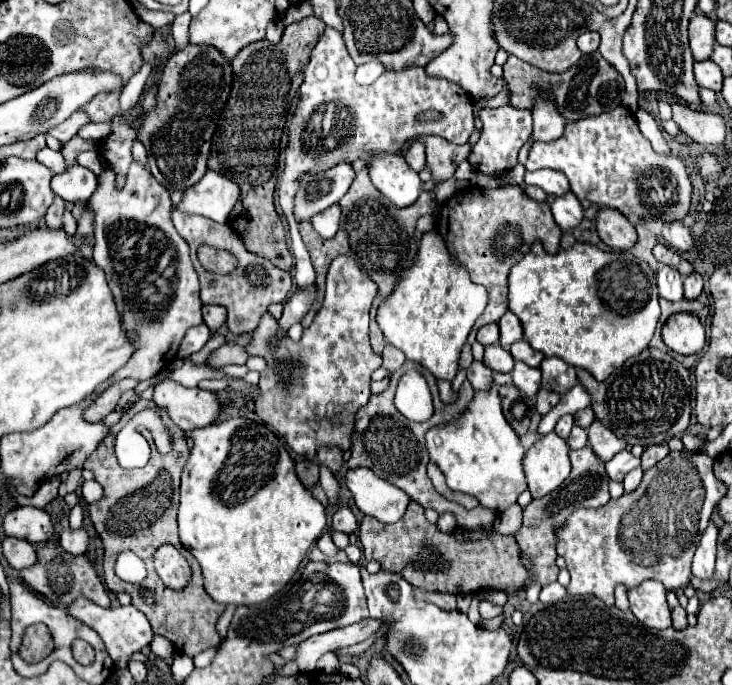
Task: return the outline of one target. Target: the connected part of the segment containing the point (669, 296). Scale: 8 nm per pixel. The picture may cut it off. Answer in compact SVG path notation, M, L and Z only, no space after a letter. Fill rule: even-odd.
M664 266L658 274L656 274L656 280L658 280L658 294L670 302L678 302L684 298L682 294L682 276L676 268L670 268L670 266Z

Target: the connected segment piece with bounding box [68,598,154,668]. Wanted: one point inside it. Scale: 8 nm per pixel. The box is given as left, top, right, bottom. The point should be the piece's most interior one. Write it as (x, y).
(125, 630)

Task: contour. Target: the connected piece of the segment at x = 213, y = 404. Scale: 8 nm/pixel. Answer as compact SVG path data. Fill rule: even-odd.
M174 380L156 384L152 400L158 408L164 408L172 422L182 430L210 426L216 422L220 412L220 402L214 392L184 388Z

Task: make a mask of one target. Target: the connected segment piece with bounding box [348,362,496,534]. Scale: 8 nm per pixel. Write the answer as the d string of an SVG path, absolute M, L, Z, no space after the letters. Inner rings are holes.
M406 362L400 370L396 370L392 376L390 376L390 386L380 392L380 394L372 394L368 404L364 408L360 408L356 412L356 438L352 442L352 456L348 460L348 466L350 468L360 468L360 466L366 466L370 468L374 474L378 474L380 478L392 482L394 486L402 488L414 502L422 504L424 508L432 508L436 510L438 514L444 514L444 512L450 512L456 516L456 524L458 528L474 534L474 532L482 532L482 530L488 530L492 528L494 520L496 520L496 512L492 512L490 508L484 508L484 506L476 506L472 510L466 510L464 506L456 504L456 502L450 502L446 500L444 496L440 496L428 474L426 474L426 466L428 462L420 462L420 454L426 454L426 442L424 442L424 434L428 428L436 426L436 424L442 424L442 422L452 422L452 420L458 420L462 416L462 412L466 412L470 400L474 396L474 390L472 390L472 384L468 380L464 380L462 388L460 388L460 394L458 394L458 400L454 404L444 404L444 418L442 418L442 400L440 400L440 394L438 394L438 386L436 386L436 380L432 380L432 376L422 370L422 366L414 364L414 362ZM408 370L420 370L422 376L426 378L428 386L430 386L430 392L432 392L432 400L434 400L434 416L422 424L418 422L410 422L408 418L404 418L396 406L394 406L394 392L396 392L396 384L400 380L402 374L406 374Z

